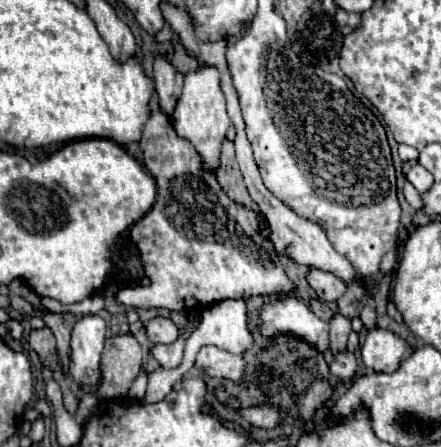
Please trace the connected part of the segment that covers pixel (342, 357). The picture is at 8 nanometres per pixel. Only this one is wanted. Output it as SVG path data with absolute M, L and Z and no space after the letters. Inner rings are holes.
M341 351L333 357L333 363L331 363L331 375L335 379L339 379L341 383L347 383L347 381L353 381L355 377L355 371L357 371L357 361L355 361L355 355L349 353L349 351Z

